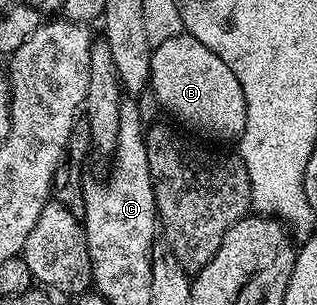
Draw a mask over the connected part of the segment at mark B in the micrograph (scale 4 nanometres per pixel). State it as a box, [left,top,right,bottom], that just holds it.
[150,33,248,140]

